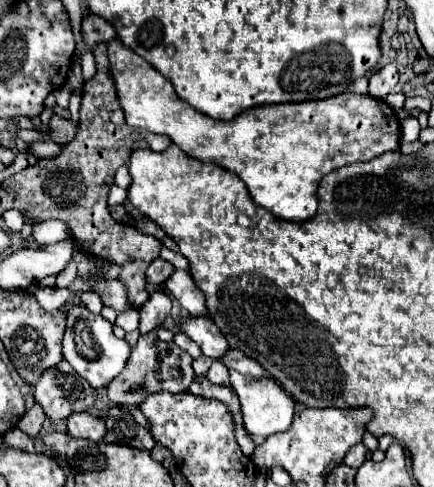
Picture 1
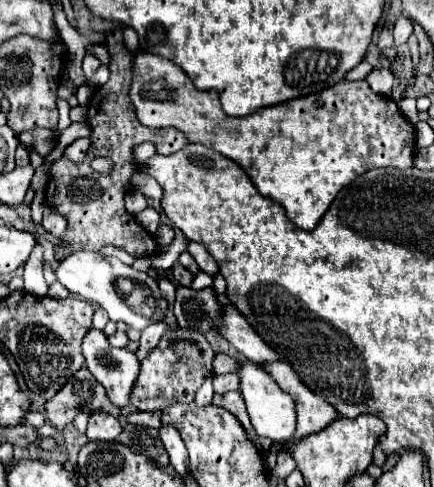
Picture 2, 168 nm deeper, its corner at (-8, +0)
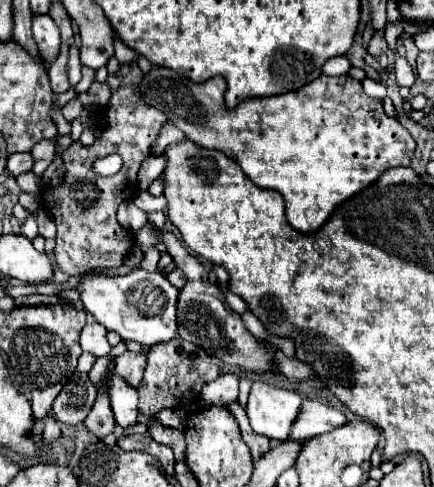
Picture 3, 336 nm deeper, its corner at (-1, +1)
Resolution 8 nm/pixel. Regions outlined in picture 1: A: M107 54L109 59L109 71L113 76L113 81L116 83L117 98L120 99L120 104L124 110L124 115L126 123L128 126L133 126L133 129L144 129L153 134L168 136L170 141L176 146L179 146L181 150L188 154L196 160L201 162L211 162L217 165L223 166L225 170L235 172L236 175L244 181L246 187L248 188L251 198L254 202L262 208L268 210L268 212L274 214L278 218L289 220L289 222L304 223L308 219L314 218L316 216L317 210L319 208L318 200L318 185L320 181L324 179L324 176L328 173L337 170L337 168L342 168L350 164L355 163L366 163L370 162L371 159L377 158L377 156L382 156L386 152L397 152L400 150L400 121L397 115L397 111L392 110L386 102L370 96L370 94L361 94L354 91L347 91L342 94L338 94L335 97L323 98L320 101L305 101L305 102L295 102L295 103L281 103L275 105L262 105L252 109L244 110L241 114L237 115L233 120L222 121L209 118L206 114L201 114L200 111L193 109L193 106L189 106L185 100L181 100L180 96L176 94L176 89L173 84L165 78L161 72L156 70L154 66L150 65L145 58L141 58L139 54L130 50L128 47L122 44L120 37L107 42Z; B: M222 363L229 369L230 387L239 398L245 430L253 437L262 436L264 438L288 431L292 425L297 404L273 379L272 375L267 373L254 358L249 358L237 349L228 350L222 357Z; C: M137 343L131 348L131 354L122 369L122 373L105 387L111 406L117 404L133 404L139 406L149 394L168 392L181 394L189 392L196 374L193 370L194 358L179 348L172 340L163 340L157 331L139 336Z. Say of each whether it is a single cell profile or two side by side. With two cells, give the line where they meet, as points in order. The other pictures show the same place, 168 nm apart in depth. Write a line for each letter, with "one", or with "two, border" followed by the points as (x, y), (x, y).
A: one
B: two, border (228, 368), (232, 367), (241, 373), (257, 378), (266, 376), (272, 379)
C: one

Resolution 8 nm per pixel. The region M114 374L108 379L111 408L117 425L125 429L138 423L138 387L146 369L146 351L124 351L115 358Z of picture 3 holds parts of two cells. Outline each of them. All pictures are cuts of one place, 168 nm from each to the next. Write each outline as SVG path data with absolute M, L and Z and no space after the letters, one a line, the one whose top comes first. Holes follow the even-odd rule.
M124 351L115 358L116 375L125 381L129 388L138 390L146 369L146 351Z
M114 374L108 379L111 408L117 425L125 429L138 423L138 390L129 388L121 377Z

